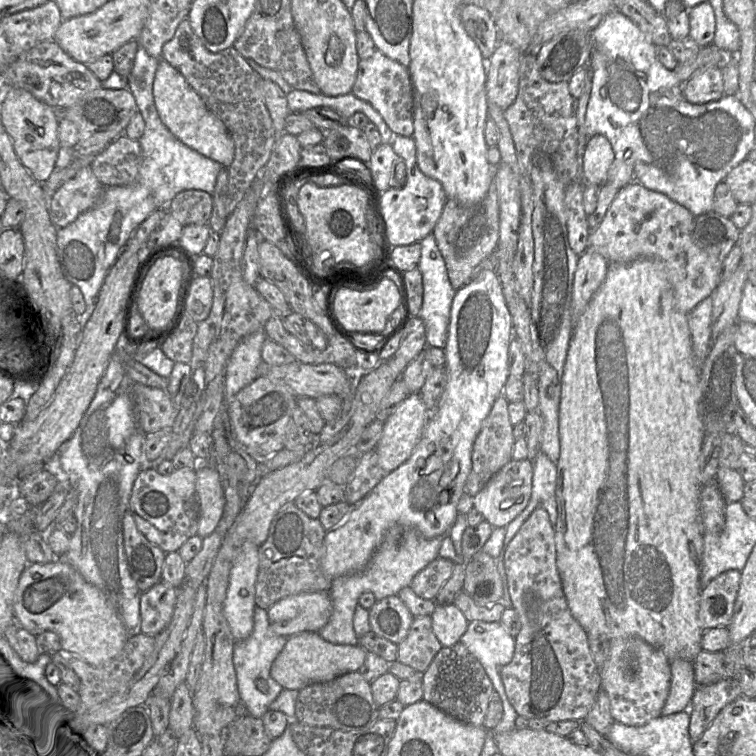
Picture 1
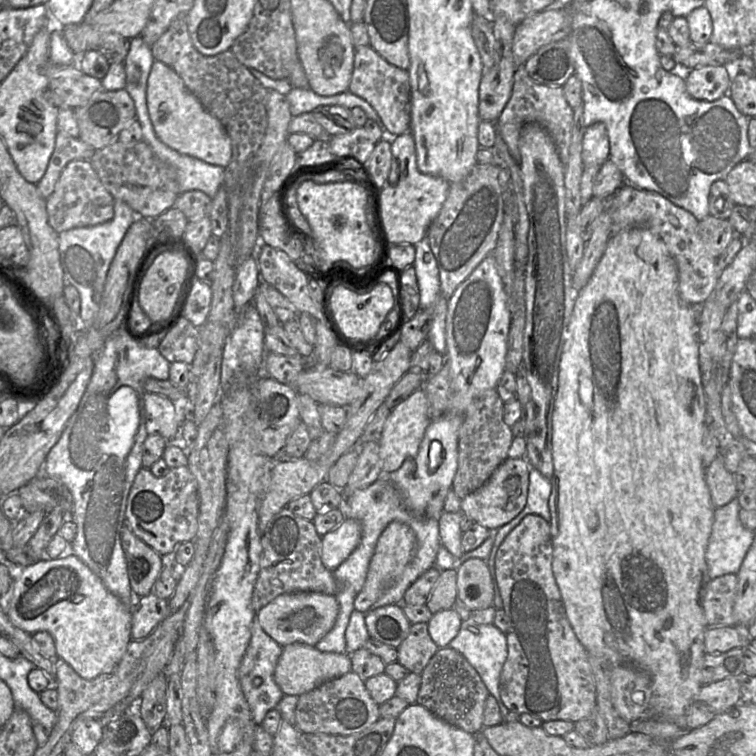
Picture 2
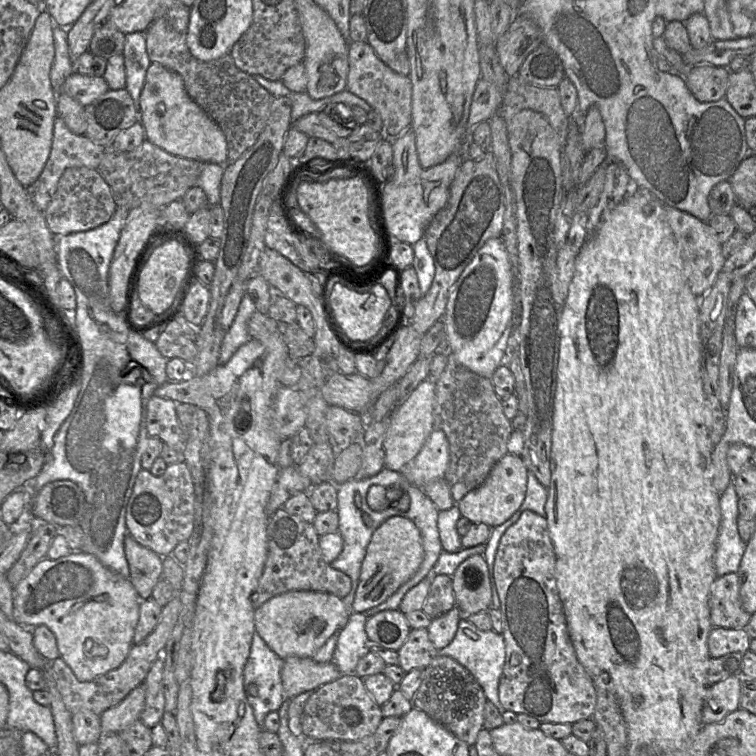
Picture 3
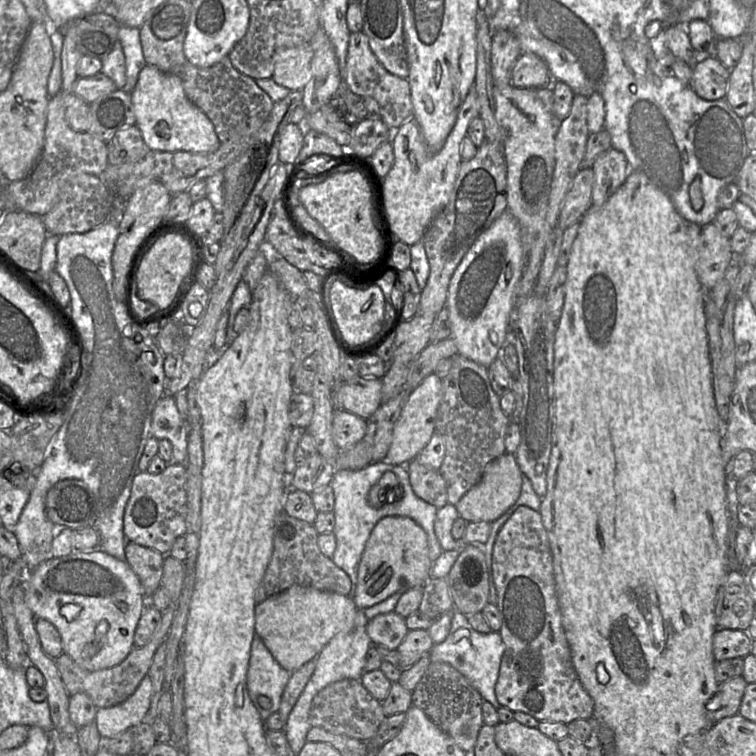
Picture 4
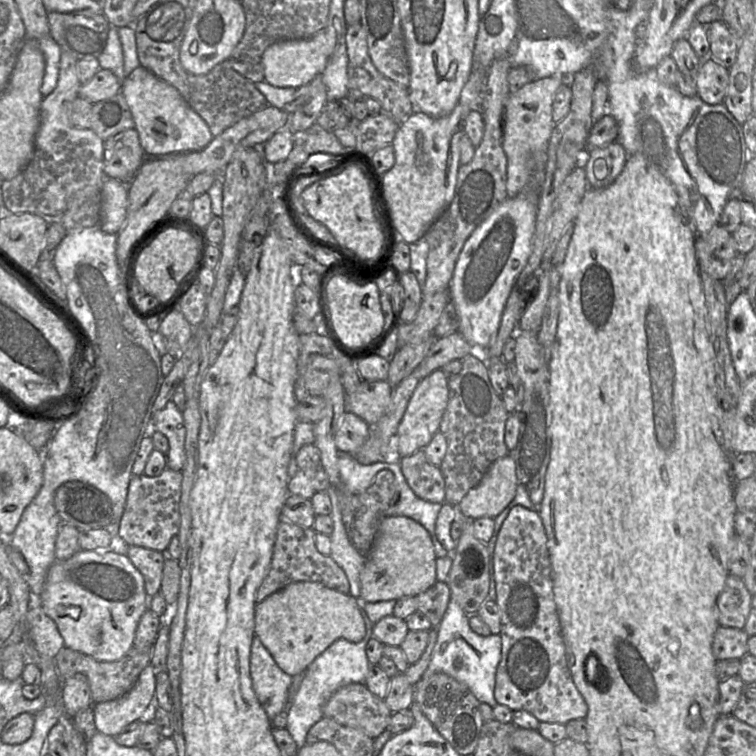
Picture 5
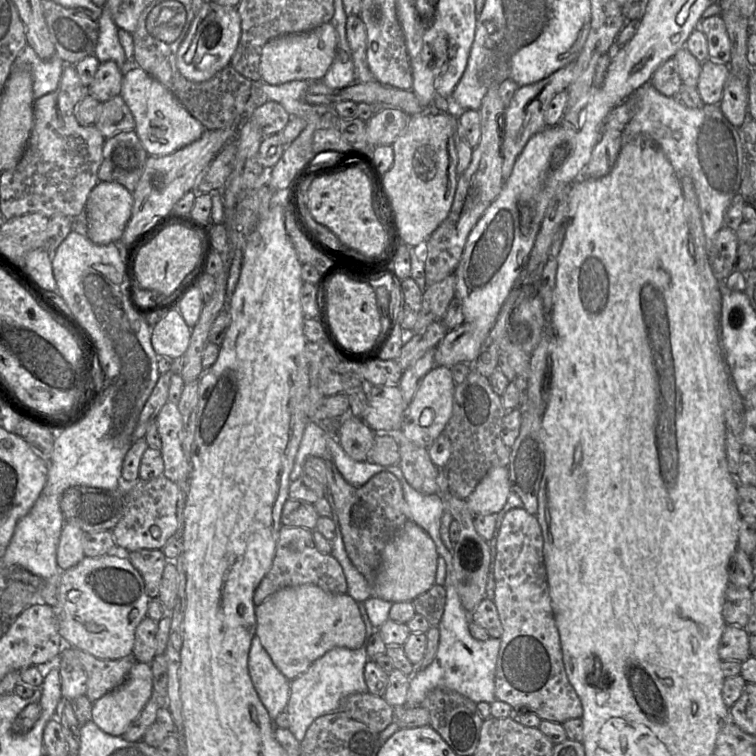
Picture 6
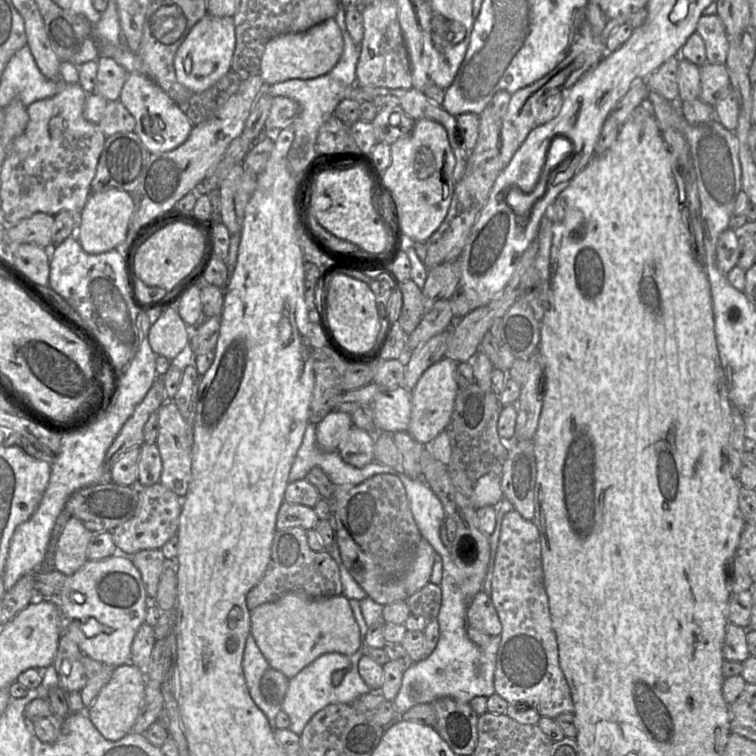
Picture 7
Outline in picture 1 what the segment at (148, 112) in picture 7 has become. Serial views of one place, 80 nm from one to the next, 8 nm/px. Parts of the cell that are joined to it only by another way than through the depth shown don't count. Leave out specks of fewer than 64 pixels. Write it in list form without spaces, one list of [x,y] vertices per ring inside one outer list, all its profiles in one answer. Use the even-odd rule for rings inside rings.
[[[159,59],[153,82],[154,103],[168,130],[183,144],[228,168],[234,158],[234,142],[224,123],[204,104],[183,75],[167,61]]]

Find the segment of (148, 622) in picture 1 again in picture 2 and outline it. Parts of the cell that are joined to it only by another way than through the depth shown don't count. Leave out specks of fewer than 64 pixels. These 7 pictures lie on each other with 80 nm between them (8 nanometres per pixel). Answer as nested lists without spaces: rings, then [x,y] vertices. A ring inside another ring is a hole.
[[[153,592],[135,598],[132,615],[131,637],[142,640],[164,619],[168,610],[168,600],[161,599]]]

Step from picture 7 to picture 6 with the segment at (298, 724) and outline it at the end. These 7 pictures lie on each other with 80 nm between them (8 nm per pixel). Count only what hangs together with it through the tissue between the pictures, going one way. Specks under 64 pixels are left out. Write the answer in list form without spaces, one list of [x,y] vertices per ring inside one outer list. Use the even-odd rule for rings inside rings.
[[[366,632],[363,644],[358,649],[336,647],[314,661],[299,677],[290,681],[290,696],[285,711],[289,717],[288,729],[301,742],[308,727],[318,717],[338,711],[342,700],[354,693],[366,693],[364,667],[369,660],[366,649],[373,632]]]

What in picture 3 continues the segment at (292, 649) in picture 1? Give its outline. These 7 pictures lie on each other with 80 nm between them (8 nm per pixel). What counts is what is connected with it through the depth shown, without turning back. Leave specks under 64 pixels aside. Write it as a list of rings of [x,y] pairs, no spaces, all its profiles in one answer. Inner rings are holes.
[[[290,656],[283,660],[281,680],[284,694],[288,699],[314,691],[318,687],[342,676],[333,662],[319,663],[313,658]]]

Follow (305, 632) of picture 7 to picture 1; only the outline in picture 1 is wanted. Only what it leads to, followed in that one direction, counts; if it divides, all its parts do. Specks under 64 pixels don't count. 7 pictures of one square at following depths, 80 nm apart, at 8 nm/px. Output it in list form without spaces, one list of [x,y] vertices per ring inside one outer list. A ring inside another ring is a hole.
[[[314,592],[283,598],[268,610],[272,632],[290,637],[301,632],[319,632],[332,613],[329,593]]]

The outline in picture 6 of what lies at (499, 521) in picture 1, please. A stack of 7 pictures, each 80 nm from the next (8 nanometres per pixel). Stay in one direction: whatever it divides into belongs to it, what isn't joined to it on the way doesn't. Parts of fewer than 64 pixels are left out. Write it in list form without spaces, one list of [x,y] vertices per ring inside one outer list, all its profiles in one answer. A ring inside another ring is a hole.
[[[507,467],[490,469],[465,500],[473,515],[497,514],[511,492]]]

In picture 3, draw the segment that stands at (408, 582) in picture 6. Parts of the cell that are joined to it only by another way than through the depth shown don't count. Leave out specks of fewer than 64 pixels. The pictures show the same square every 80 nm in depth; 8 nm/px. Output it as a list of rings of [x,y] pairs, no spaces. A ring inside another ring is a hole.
[[[393,516],[383,522],[373,533],[362,563],[354,612],[365,613],[388,599],[416,573],[423,559],[423,539],[414,522],[401,516]]]

